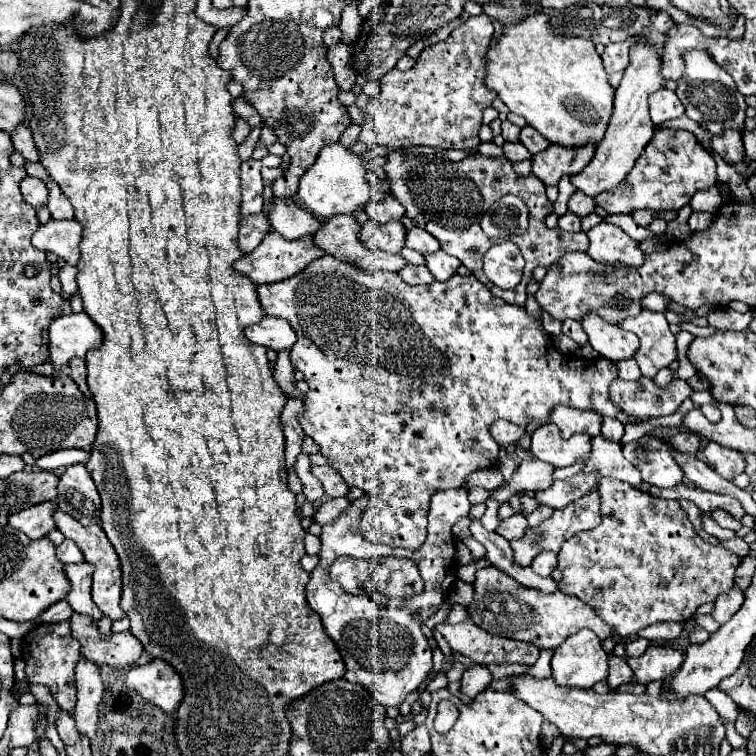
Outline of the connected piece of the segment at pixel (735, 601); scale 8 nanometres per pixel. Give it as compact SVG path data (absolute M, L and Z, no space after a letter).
M732 587L730 591L722 593L722 597L718 597L718 601L714 603L714 611L712 611L712 617L718 621L718 623L726 623L742 605L744 601L744 591L738 589L738 587Z

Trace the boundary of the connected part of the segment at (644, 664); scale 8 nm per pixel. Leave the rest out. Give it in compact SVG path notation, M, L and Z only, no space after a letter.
M650 645L646 649L644 655L640 657L630 657L628 665L632 667L636 681L646 685L650 681L664 681L668 677L672 677L680 665L682 665L684 657L680 651L676 651L670 645Z

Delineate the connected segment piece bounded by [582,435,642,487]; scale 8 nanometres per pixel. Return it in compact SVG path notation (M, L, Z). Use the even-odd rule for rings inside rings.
M602 435L590 439L592 449L590 457L586 459L586 467L582 469L584 473L598 471L600 477L614 477L620 481L626 481L634 487L642 485L642 477L638 469L622 455L622 445L618 441L610 441Z

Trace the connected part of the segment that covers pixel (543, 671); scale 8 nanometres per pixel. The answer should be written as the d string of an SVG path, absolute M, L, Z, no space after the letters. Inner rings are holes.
M540 649L540 655L538 661L528 667L528 671L524 675L532 675L536 679L548 679L552 673L550 673L550 657L553 656L554 651L552 649Z

